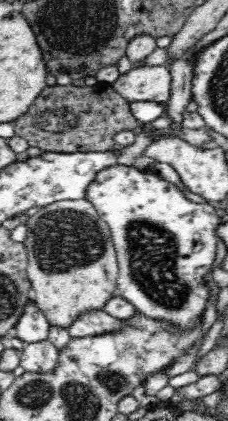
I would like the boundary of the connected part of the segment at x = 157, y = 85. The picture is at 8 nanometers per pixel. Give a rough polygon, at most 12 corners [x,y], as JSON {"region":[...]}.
{"region":[[166,66],[133,67],[111,83],[128,103],[168,101]]}

